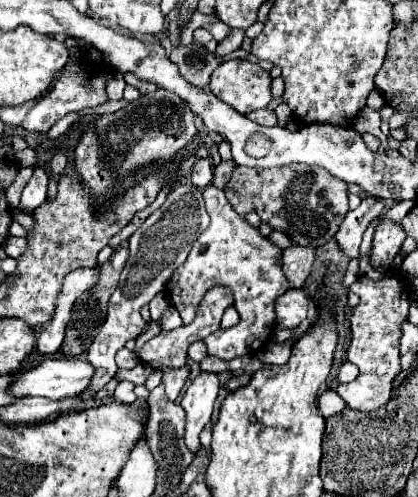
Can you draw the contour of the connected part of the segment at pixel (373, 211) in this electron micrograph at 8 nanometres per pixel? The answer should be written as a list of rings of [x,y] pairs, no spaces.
[[[365,197],[355,211],[349,211],[345,215],[335,239],[347,259],[359,257],[359,245],[361,245],[361,237],[365,229],[369,227],[373,219],[381,217],[383,209],[385,209],[385,201],[375,197]]]

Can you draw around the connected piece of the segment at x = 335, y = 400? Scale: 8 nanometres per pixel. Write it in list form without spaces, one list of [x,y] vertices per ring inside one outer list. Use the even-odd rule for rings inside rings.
[[[327,389],[327,391],[321,395],[321,399],[319,399],[319,407],[321,407],[321,413],[323,413],[325,417],[331,417],[331,415],[343,411],[345,401],[343,401],[333,389]]]

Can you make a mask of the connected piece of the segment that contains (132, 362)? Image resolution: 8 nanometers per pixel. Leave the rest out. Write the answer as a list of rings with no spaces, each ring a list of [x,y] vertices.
[[[125,347],[117,351],[117,357],[115,357],[115,361],[117,361],[117,367],[119,367],[119,369],[133,369],[133,367],[139,363],[137,355],[135,355],[133,351],[125,349]]]

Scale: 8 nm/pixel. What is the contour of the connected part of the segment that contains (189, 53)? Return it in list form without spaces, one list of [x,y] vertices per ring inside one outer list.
[[[189,43],[189,45],[177,45],[171,53],[169,59],[179,65],[179,73],[191,81],[197,87],[205,87],[209,91],[209,79],[211,73],[219,67],[219,59],[201,43]]]

